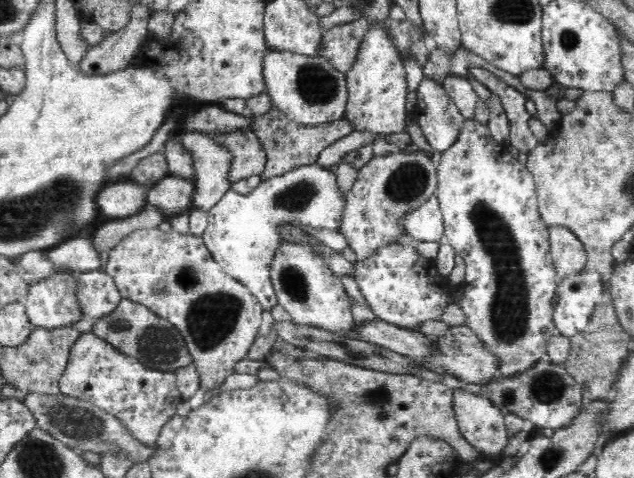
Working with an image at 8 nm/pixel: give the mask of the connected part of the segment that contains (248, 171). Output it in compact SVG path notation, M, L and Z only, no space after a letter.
M250 128L234 133L208 133L208 136L234 154L234 163L228 173L230 181L260 176L264 171L267 153L259 142L259 137Z

